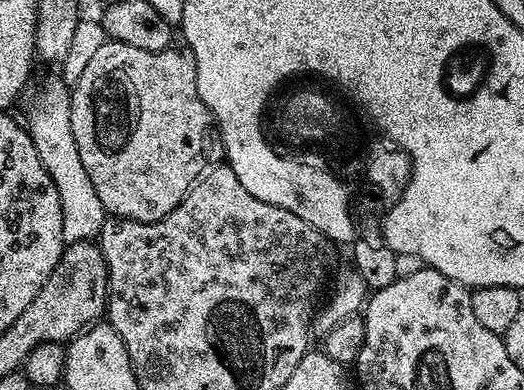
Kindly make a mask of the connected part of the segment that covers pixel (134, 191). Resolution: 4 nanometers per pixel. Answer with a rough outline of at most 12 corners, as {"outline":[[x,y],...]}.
{"outline":[[105,41],[70,91],[107,216],[170,215],[224,152],[188,49]]}

